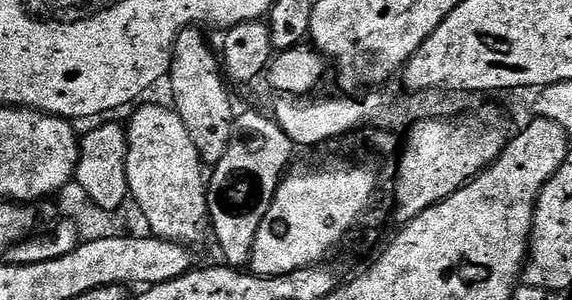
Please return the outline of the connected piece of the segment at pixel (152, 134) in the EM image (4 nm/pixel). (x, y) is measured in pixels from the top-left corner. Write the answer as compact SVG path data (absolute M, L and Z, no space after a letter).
M149 103L140 107L127 122L125 168L129 195L137 202L146 225L156 238L192 244L201 226L206 226L209 214L207 179L205 175L201 176L201 154L191 141L191 133L187 133L187 125L183 125L172 106Z

